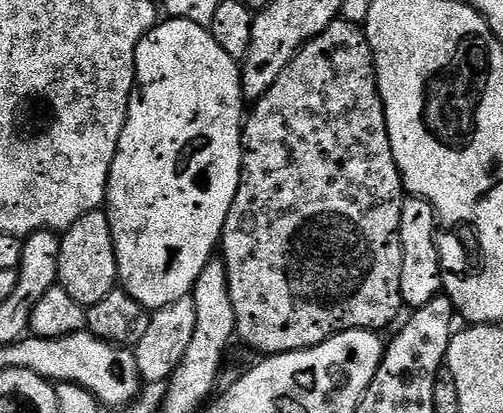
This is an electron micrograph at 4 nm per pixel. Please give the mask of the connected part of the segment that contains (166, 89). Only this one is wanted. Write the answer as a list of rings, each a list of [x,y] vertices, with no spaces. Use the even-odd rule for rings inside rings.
[[[162,20],[154,25],[139,43],[135,55],[137,83],[133,86],[133,94],[129,100],[127,123],[123,127],[123,135],[119,139],[119,147],[115,151],[115,159],[109,172],[109,186],[105,192],[105,205],[111,223],[113,246],[117,252],[117,276],[120,288],[129,293],[144,309],[156,311],[175,303],[179,299],[192,294],[195,283],[199,279],[199,271],[207,267],[218,248],[221,232],[227,223],[227,211],[231,211],[231,203],[235,203],[235,191],[239,191],[241,178],[241,146],[243,144],[243,94],[241,91],[241,70],[219,43],[210,35],[208,29],[186,21]]]

